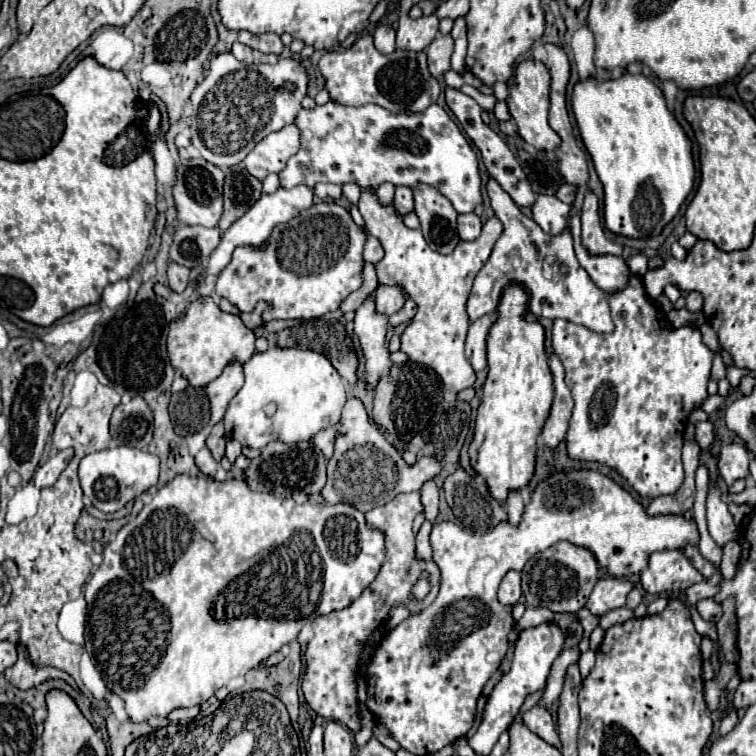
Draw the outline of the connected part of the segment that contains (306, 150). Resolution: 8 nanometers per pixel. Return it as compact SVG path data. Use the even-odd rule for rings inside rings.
M328 101L314 109L302 109L296 117L296 127L300 129L302 145L280 173L282 187L300 183L314 187L318 181L338 185L358 181L362 189L378 187L384 181L414 187L416 181L422 181L448 197L458 213L470 213L482 203L482 179L476 155L458 125L436 103L420 113L392 113L370 103L348 107Z

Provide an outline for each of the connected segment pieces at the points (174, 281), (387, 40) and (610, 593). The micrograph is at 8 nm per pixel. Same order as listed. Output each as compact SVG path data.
M170 263L168 265L168 281L170 281L170 289L176 293L182 293L188 285L190 279L190 269L182 267L178 263Z
M378 25L374 31L374 45L380 53L390 55L394 51L394 29L390 25Z
M602 577L594 585L594 591L590 593L586 607L598 617L616 609L616 607L624 607L626 605L626 595L632 587L634 587L634 583L628 581L628 579Z

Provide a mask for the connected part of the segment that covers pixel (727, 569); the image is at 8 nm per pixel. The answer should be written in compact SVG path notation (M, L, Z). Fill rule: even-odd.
M738 539L730 541L724 547L724 557L722 557L722 563L720 563L720 573L722 573L724 579L734 579L734 571L738 567L740 553L742 553L742 547L740 547L740 541Z

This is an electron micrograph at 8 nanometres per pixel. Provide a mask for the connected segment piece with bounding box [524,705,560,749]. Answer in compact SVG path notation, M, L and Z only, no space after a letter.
M536 705L530 711L526 711L524 713L524 723L528 725L528 729L532 729L544 741L548 741L550 745L560 749L560 739L558 739L558 733L554 731L554 723L552 723L552 717L550 717L546 707Z

